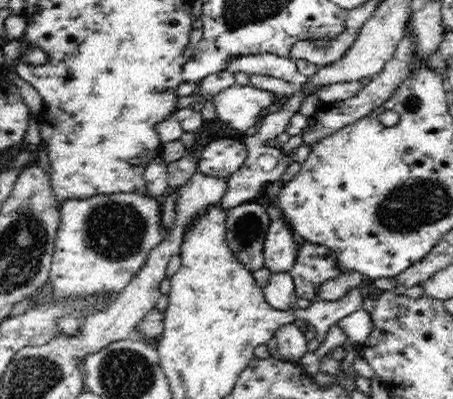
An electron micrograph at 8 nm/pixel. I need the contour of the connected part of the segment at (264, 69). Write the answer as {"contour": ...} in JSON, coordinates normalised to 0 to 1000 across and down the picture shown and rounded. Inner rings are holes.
{"contour":[[[592,130],[517,140],[494,165],[494,173],[517,185],[539,180],[547,190],[554,185],[589,185],[592,190],[623,195],[623,201],[647,211],[653,226],[662,226],[662,216],[678,201],[675,190],[658,183],[649,150],[623,145],[620,140]]]}

